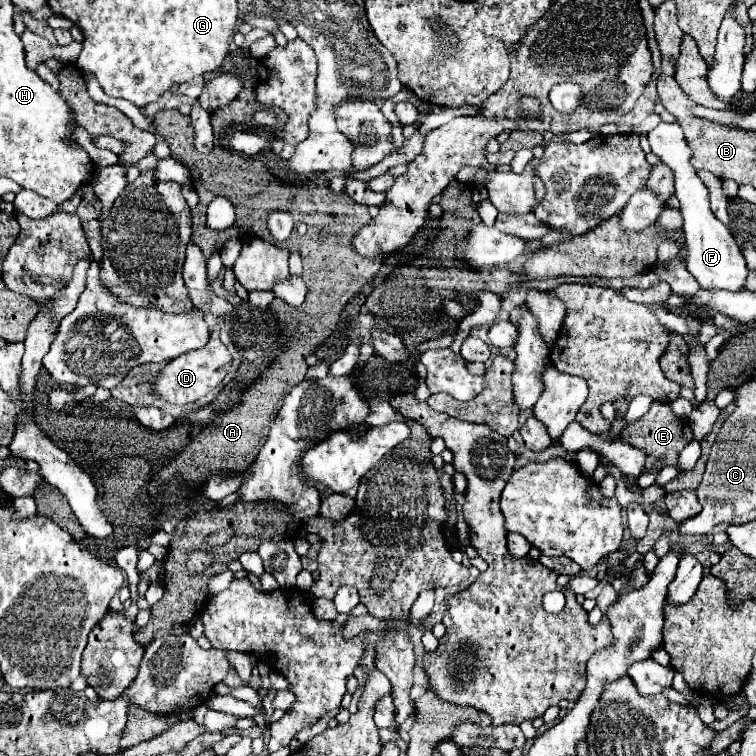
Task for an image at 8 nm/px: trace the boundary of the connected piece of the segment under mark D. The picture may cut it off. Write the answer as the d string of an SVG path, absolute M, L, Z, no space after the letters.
M220 318L218 325L216 325L210 334L210 340L204 348L200 350L192 350L192 352L186 352L178 358L174 358L172 362L166 364L166 368L160 372L160 378L158 382L154 384L154 390L168 402L172 404L190 404L190 402L196 402L198 398L206 396L214 386L218 386L224 376L228 374L230 370L230 364L232 364L232 358L226 350L226 346L219 340L220 329L223 325L223 319Z

